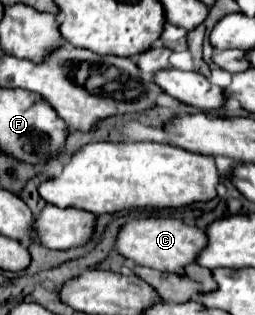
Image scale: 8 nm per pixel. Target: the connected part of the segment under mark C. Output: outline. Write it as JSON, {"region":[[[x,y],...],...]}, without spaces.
{"region":[[[133,218],[117,232],[115,252],[139,266],[149,266],[161,272],[181,272],[181,266],[195,260],[197,250],[205,246],[205,240],[207,238],[199,228],[187,226],[177,218]]]}

